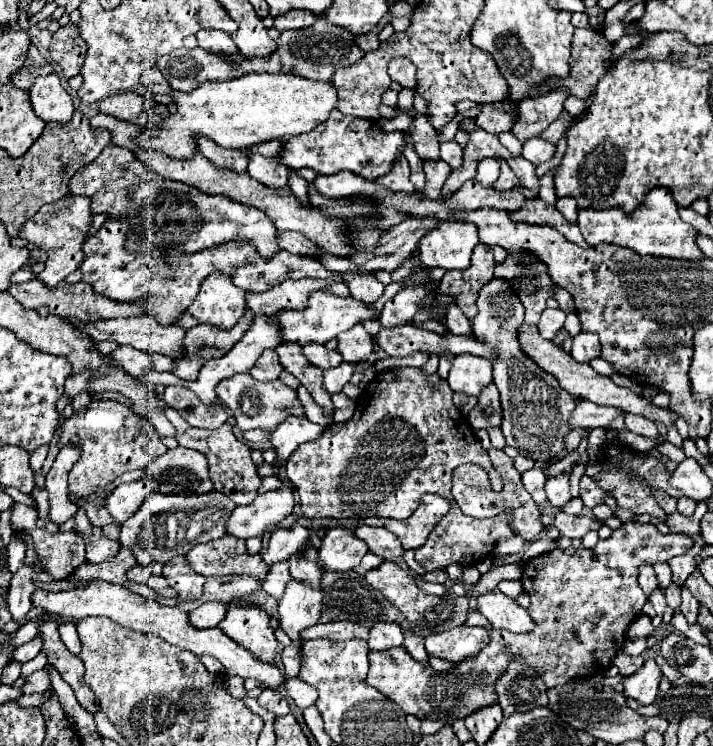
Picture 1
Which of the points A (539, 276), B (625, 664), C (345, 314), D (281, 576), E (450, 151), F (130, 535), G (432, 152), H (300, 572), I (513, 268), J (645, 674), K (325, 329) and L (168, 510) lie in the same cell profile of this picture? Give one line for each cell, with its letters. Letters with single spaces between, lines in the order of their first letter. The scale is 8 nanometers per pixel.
A I
B
C K
D
E
F L
G
H
J

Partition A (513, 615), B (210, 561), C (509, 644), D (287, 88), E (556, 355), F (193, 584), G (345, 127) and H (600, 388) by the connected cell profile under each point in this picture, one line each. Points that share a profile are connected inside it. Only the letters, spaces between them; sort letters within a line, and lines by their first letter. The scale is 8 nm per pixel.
A
B
C
D
E H
F
G

